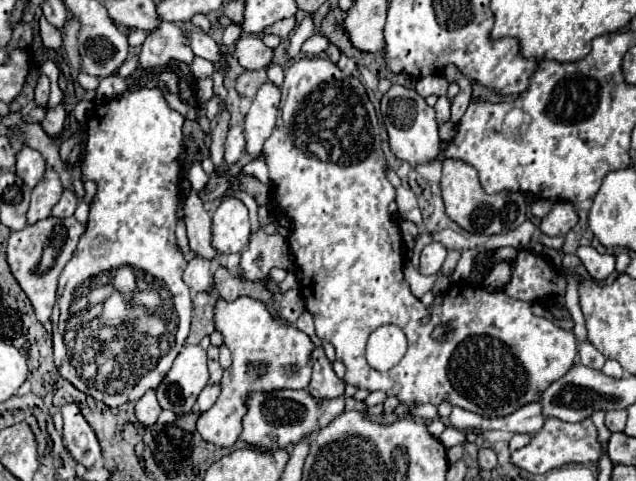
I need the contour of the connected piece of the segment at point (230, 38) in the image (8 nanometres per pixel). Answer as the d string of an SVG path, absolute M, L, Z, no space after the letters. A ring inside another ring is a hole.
M230 24L224 29L221 49L223 49L224 57L228 54L228 48L240 38L242 27L237 24Z

